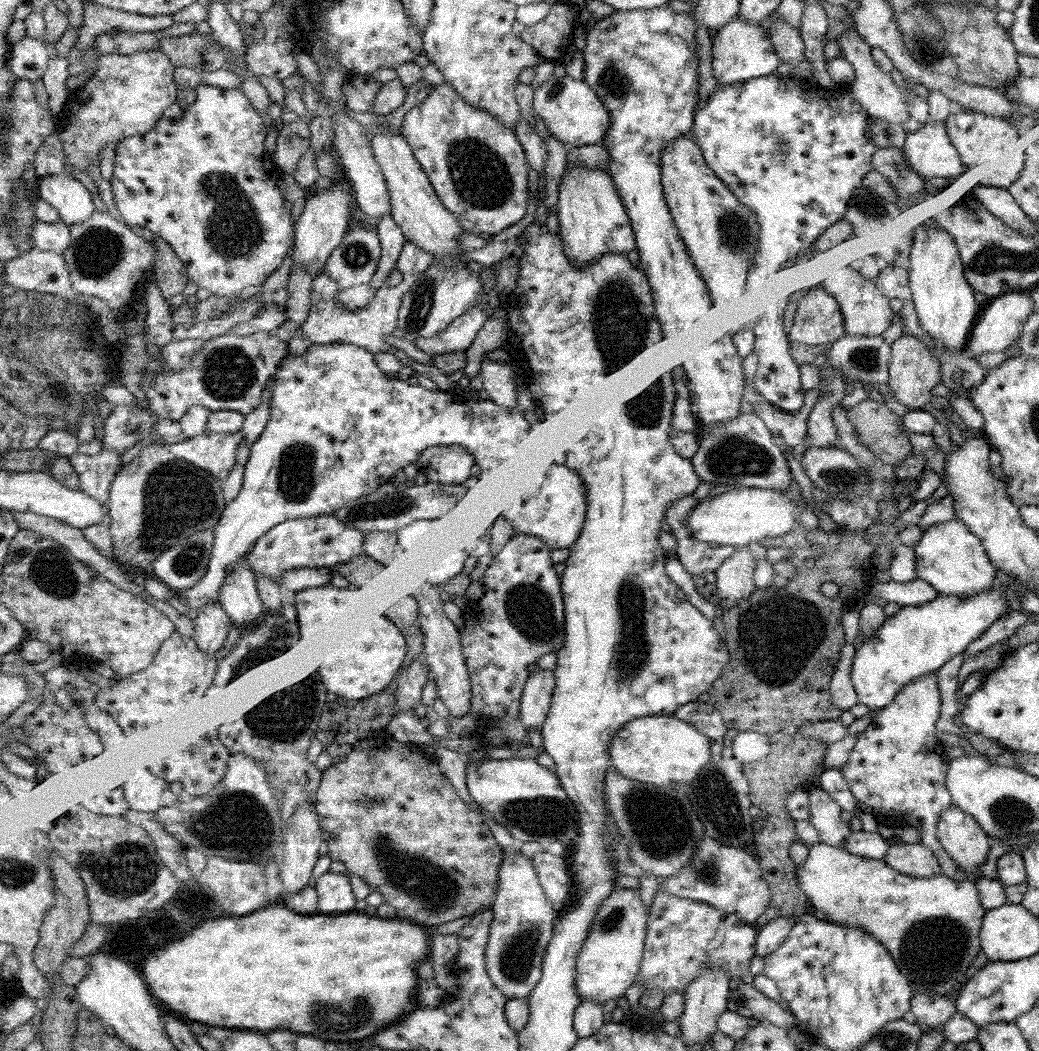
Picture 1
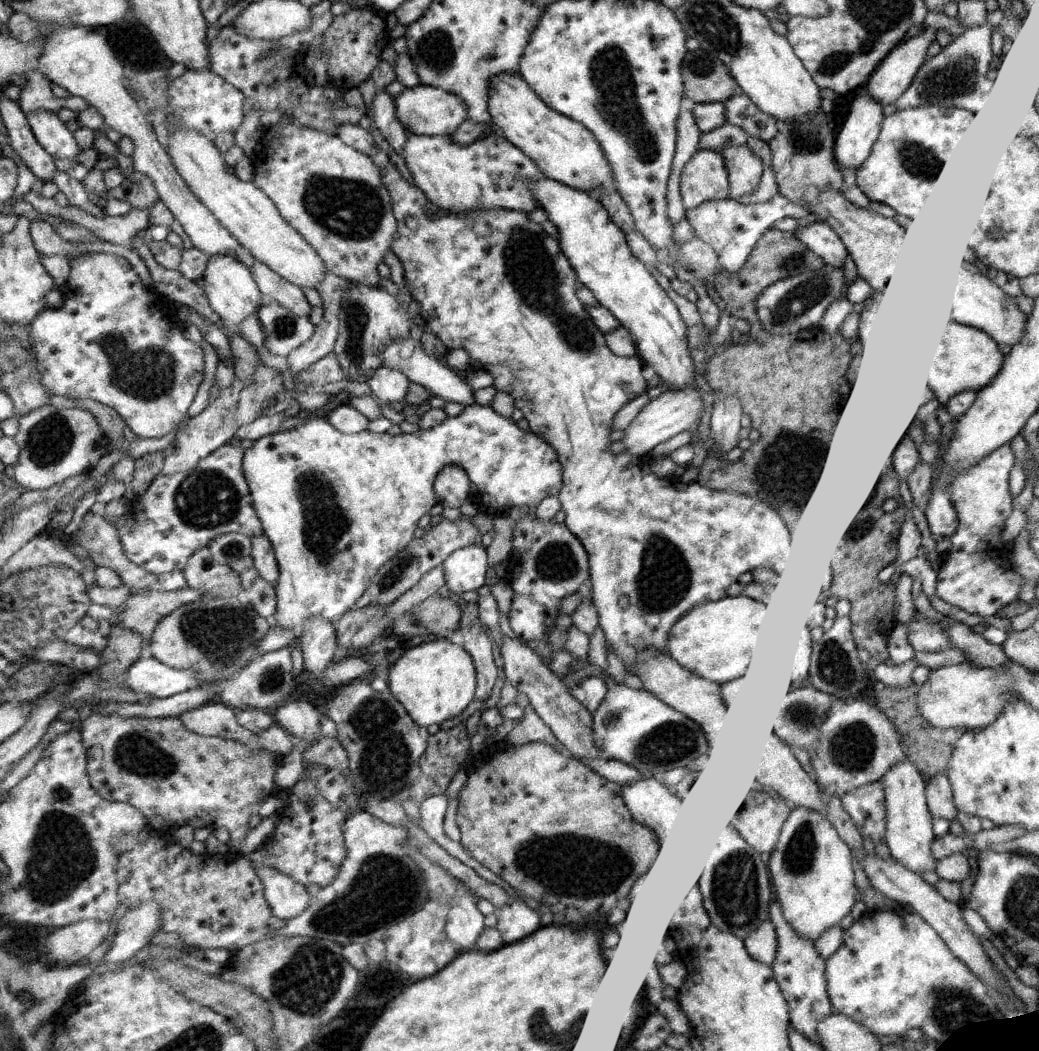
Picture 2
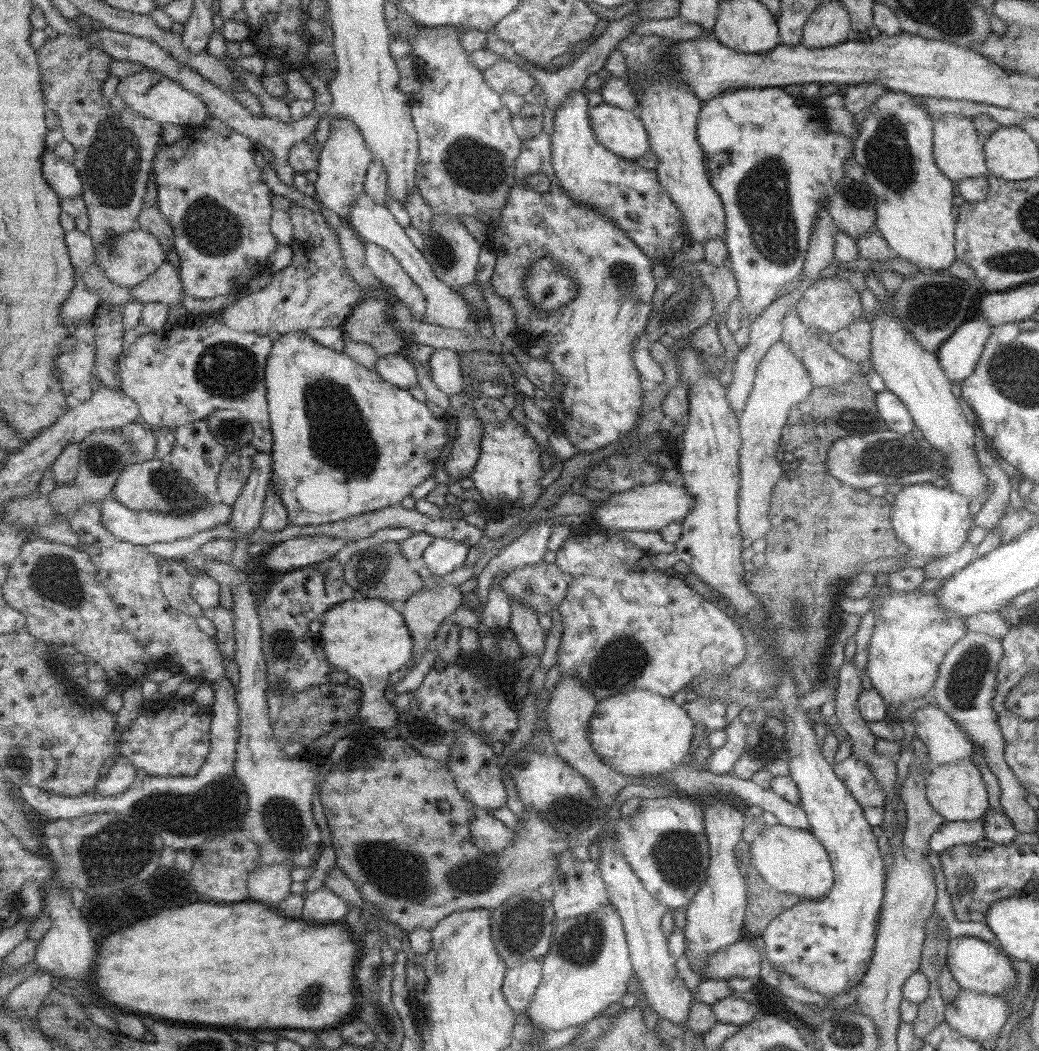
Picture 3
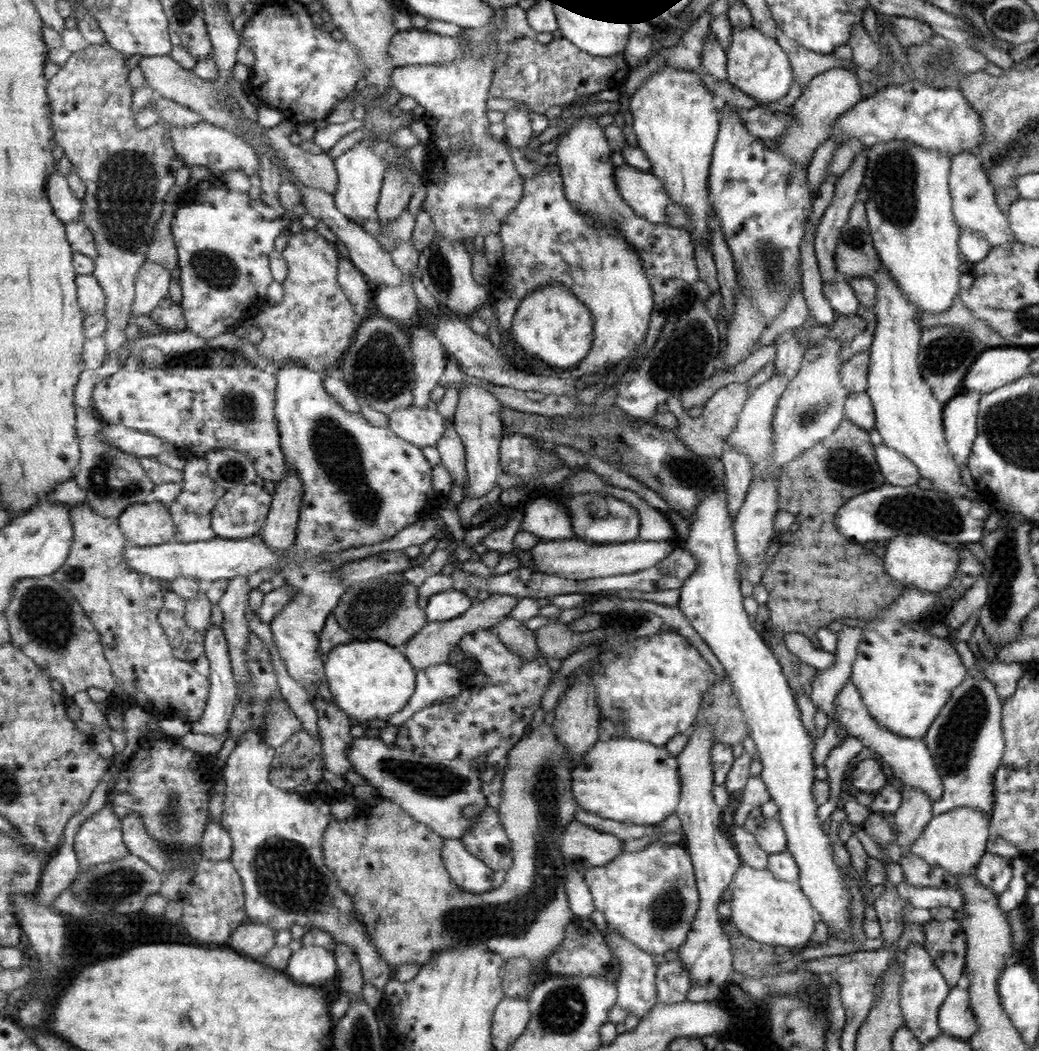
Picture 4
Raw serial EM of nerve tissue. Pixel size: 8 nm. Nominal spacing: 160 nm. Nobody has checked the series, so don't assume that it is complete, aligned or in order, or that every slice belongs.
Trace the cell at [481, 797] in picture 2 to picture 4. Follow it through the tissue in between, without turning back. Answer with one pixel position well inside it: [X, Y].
[394, 868]

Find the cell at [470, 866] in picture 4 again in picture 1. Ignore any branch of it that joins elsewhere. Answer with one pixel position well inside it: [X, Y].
[524, 929]

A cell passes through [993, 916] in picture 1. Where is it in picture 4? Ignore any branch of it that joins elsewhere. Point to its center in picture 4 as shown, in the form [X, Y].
[1020, 997]

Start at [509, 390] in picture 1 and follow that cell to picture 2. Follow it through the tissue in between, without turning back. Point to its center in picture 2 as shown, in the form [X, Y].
[441, 380]

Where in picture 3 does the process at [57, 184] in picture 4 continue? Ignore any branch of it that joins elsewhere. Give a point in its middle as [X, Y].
[65, 177]

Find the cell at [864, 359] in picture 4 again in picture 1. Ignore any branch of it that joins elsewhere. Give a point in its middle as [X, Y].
[817, 319]

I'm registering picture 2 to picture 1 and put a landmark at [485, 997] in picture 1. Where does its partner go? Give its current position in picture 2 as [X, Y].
[726, 956]

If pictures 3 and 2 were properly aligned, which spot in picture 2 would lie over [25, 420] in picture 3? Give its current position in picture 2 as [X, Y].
[40, 625]

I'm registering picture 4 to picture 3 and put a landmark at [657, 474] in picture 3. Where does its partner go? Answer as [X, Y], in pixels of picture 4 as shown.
[658, 527]

